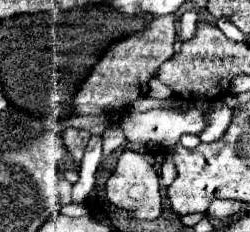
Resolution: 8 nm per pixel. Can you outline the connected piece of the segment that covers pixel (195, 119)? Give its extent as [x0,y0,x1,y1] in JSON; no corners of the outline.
[121,102,211,148]

